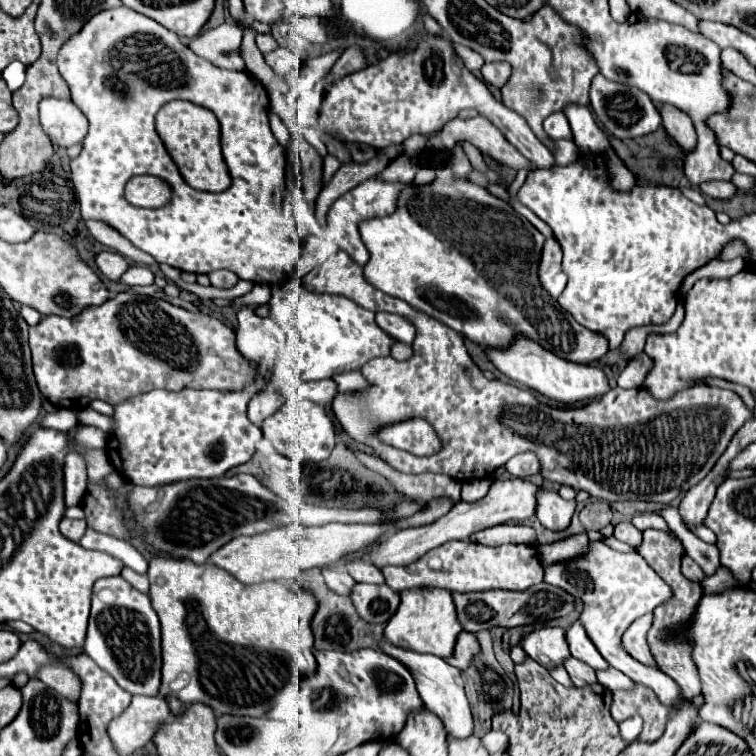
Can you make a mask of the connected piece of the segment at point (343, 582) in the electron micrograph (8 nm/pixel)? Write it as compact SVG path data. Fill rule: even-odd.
M324 567L322 569L322 577L326 581L326 585L334 591L334 593L346 593L350 595L350 589L354 587L354 579L350 577L350 573L346 573L346 569L338 569L338 567Z

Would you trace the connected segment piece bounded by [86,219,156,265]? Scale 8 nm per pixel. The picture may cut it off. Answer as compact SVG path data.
M92 219L92 221L86 221L86 227L88 227L88 231L92 233L92 237L98 243L114 249L116 253L122 253L122 257L132 259L134 263L140 263L140 265L152 265L152 263L156 263L148 253L142 253L140 249L134 249L134 245L130 245L130 241L126 241L126 237L122 237L118 231L114 231L104 221L94 221Z

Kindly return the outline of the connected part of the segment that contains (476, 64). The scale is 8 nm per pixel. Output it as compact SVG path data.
M450 41L450 45L454 47L454 53L458 53L458 57L462 59L462 63L466 63L466 69L472 69L472 73L478 73L480 71L480 67L484 65L484 59L476 51L472 51L470 47L452 43L452 41Z

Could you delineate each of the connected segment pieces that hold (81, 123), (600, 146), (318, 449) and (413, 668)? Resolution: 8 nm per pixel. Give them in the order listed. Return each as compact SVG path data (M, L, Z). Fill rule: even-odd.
M46 97L40 101L38 111L40 125L52 143L60 147L72 147L84 141L88 121L70 99Z
M570 105L570 109L566 109L564 115L570 121L570 127L572 127L572 133L574 133L574 143L578 145L582 155L588 155L588 153L598 155L598 153L602 153L610 147L608 137L596 125L588 107Z
M286 401L272 417L262 423L262 433L272 441L278 453L298 463L324 461L326 457L330 457L336 445L332 419L326 415L322 405L314 401Z
M380 641L378 649L390 657L394 657L396 661L400 661L402 665L406 665L406 669L410 669L414 681L416 681L416 689L418 695L422 697L422 703L426 705L426 709L430 709L432 713L436 713L440 717L440 721L444 723L446 731L454 737L470 737L472 735L472 713L470 713L470 705L468 699L464 695L464 687L460 683L460 669L454 669L452 665L448 665L444 659L434 657L430 653L418 653L418 651L408 651L402 647L392 645L390 641Z

